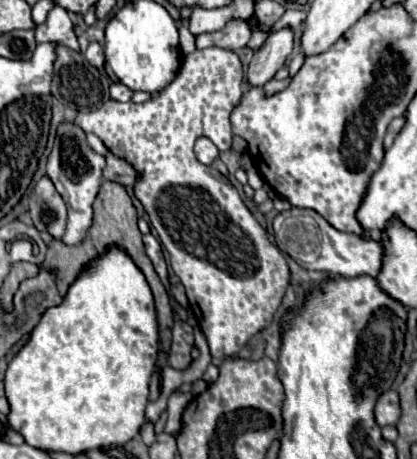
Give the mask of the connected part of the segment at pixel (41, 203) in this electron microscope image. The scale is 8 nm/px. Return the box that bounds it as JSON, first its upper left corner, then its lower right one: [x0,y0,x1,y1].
[28,176,66,238]

